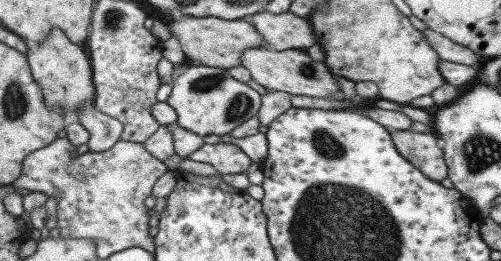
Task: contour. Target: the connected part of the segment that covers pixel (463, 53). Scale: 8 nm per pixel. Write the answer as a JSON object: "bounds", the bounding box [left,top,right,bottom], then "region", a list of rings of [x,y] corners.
{"bounds":[422,28,479,66],"region":[[[427,28],[422,31],[422,35],[424,40],[435,50],[439,60],[468,66],[473,66],[479,61],[479,55],[467,49],[467,47],[453,43],[453,41],[443,37],[443,35],[436,31],[431,31]]]}

